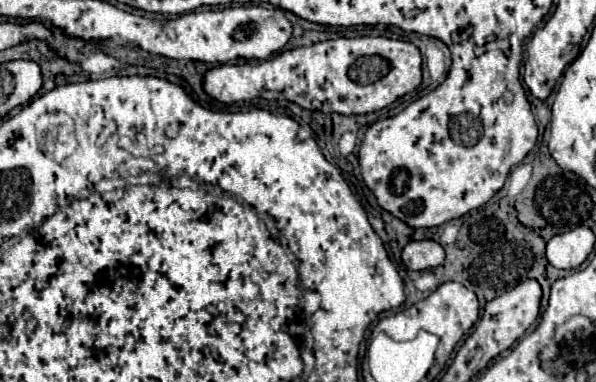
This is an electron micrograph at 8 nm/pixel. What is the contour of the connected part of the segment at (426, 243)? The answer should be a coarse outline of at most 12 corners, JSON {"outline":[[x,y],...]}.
{"outline":[[410,240],[402,260],[410,270],[430,270],[444,262],[434,240]]}

